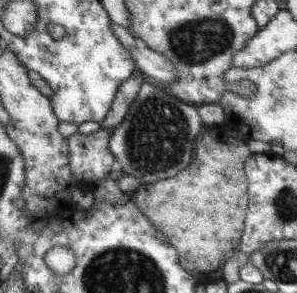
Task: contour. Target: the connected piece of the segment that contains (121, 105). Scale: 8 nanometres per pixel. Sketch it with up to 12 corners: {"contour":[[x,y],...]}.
{"contour":[[137,74],[120,84],[102,128],[124,121],[144,77]]}

